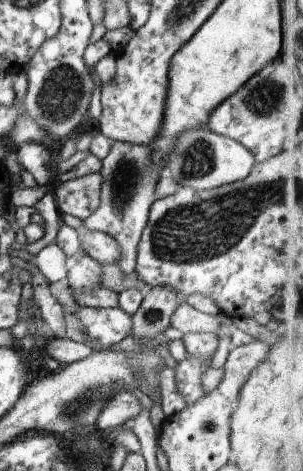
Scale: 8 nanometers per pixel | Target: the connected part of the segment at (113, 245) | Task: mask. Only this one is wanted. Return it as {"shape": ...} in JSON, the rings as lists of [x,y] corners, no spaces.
{"shape":[[[101,231],[87,232],[82,239],[81,248],[82,252],[101,265],[117,265],[122,256],[118,240]]]}

